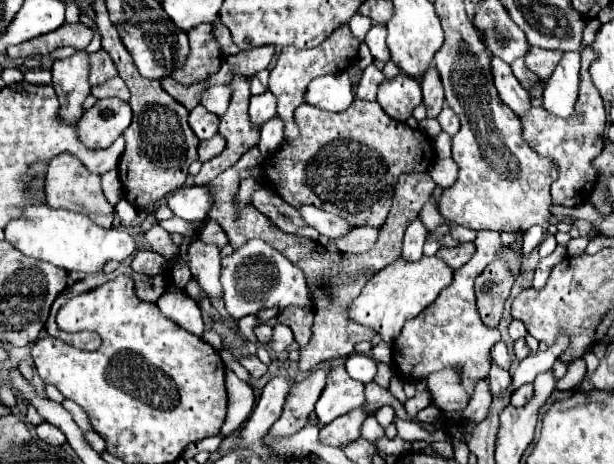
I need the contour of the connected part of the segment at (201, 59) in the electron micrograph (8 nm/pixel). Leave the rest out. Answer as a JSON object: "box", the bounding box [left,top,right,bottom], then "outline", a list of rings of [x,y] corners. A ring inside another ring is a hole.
{"box":[174,24,222,84],"outline":[[[198,24],[188,30],[190,56],[186,60],[186,66],[174,72],[174,80],[178,80],[180,84],[192,84],[218,72],[222,64],[222,48],[212,30],[214,24]]]}

